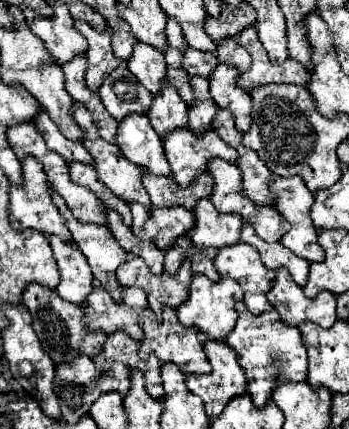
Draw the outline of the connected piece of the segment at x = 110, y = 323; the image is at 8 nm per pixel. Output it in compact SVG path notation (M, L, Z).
M94 284L92 292L86 296L86 304L82 306L82 310L90 330L102 330L106 334L122 330L140 342L142 328L136 316L146 306L148 306L148 300L142 288L136 288L136 286L122 288L122 302L114 302L102 286Z

